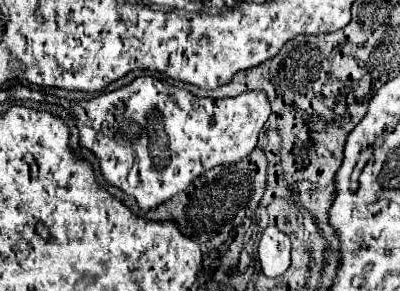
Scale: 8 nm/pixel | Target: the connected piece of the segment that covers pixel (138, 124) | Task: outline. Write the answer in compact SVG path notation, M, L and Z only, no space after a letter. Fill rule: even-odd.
M139 77L131 85L91 99L91 111L81 111L75 117L79 129L79 145L91 151L99 159L103 179L107 183L119 183L117 187L135 197L139 209L151 211L173 195L185 191L195 177L217 167L231 165L245 159L257 145L257 135L271 115L267 95L263 91L249 91L227 99L195 97L185 89L167 85L155 77ZM165 145L165 167L155 167L157 149Z

